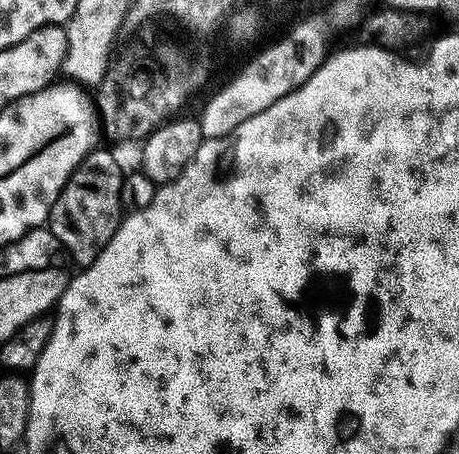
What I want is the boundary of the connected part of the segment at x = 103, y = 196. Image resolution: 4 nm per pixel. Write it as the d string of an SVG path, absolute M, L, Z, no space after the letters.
M98 147L85 156L83 163L79 163L79 167L73 172L73 178L65 184L59 199L55 199L55 207L49 212L47 227L53 232L55 239L59 239L59 243L65 248L66 254L74 266L84 267L91 264L99 255L99 251L103 251L103 247L107 247L107 243L111 243L111 235L115 235L115 231L121 226L123 173L120 169L120 163L108 151L104 147Z

